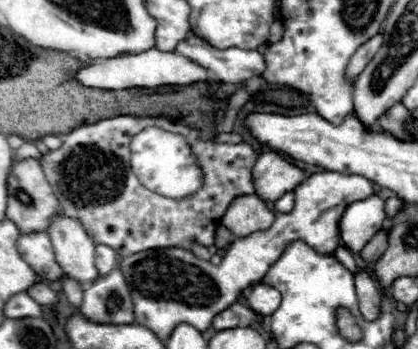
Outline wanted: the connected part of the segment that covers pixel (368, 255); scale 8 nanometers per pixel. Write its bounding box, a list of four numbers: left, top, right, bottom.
[361,229,387,263]

